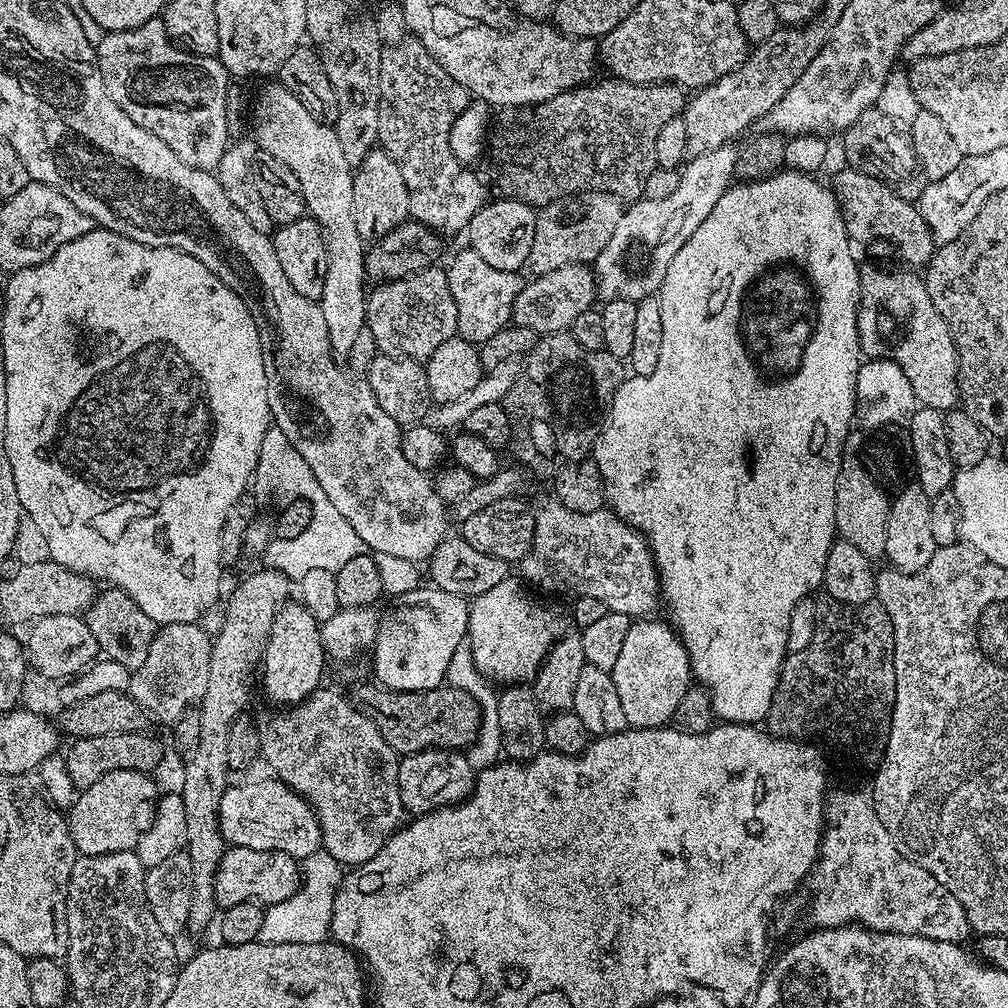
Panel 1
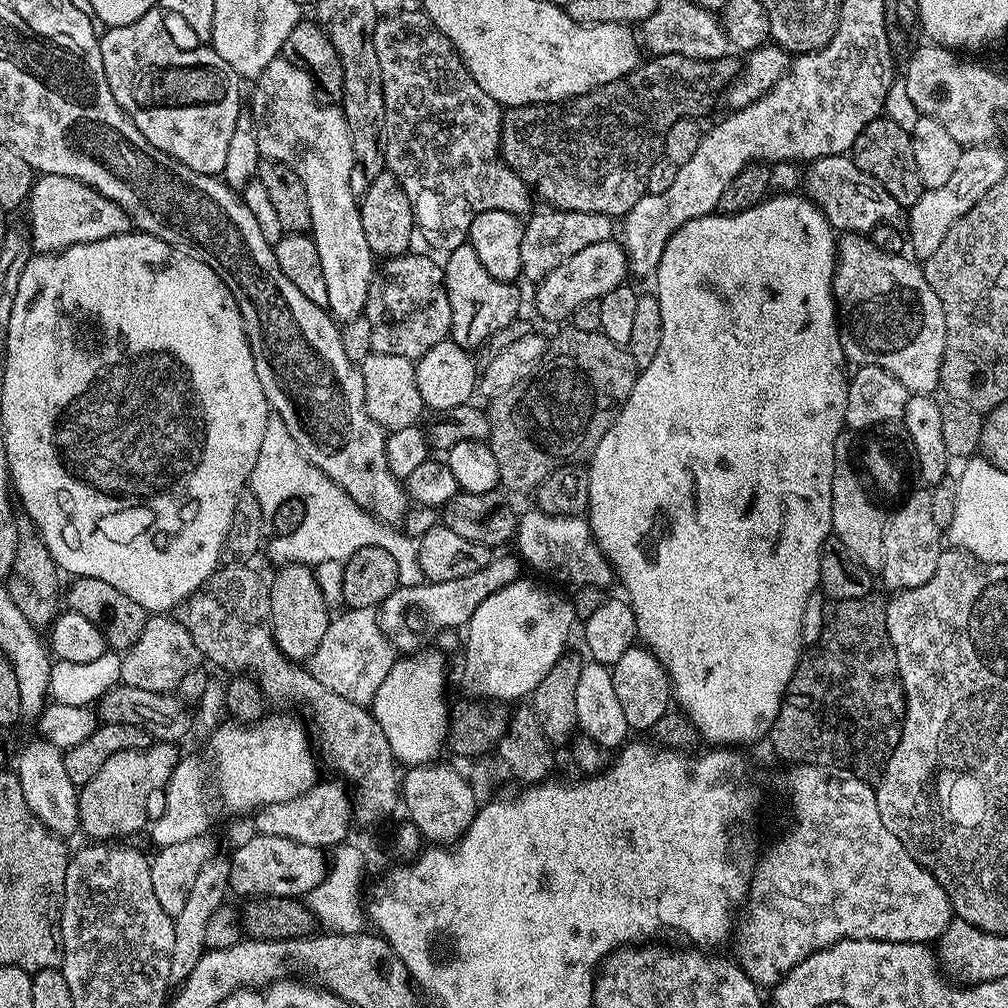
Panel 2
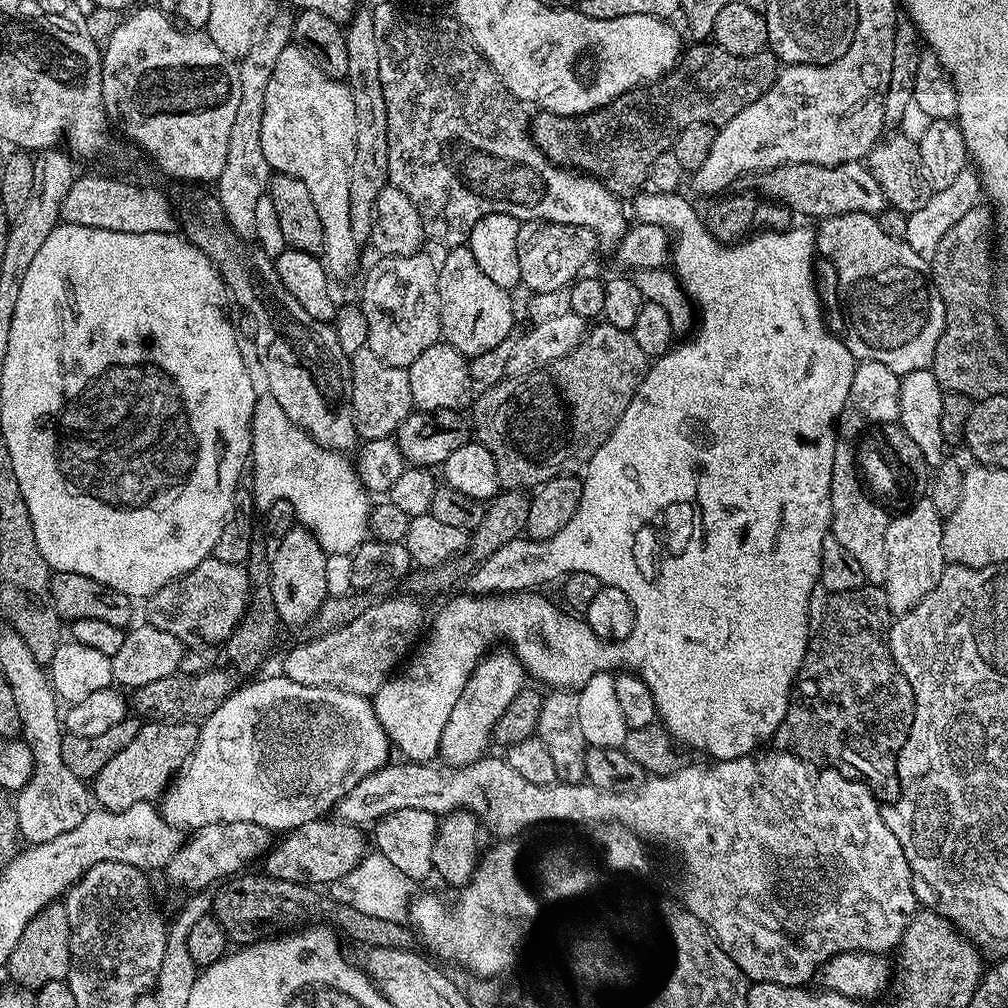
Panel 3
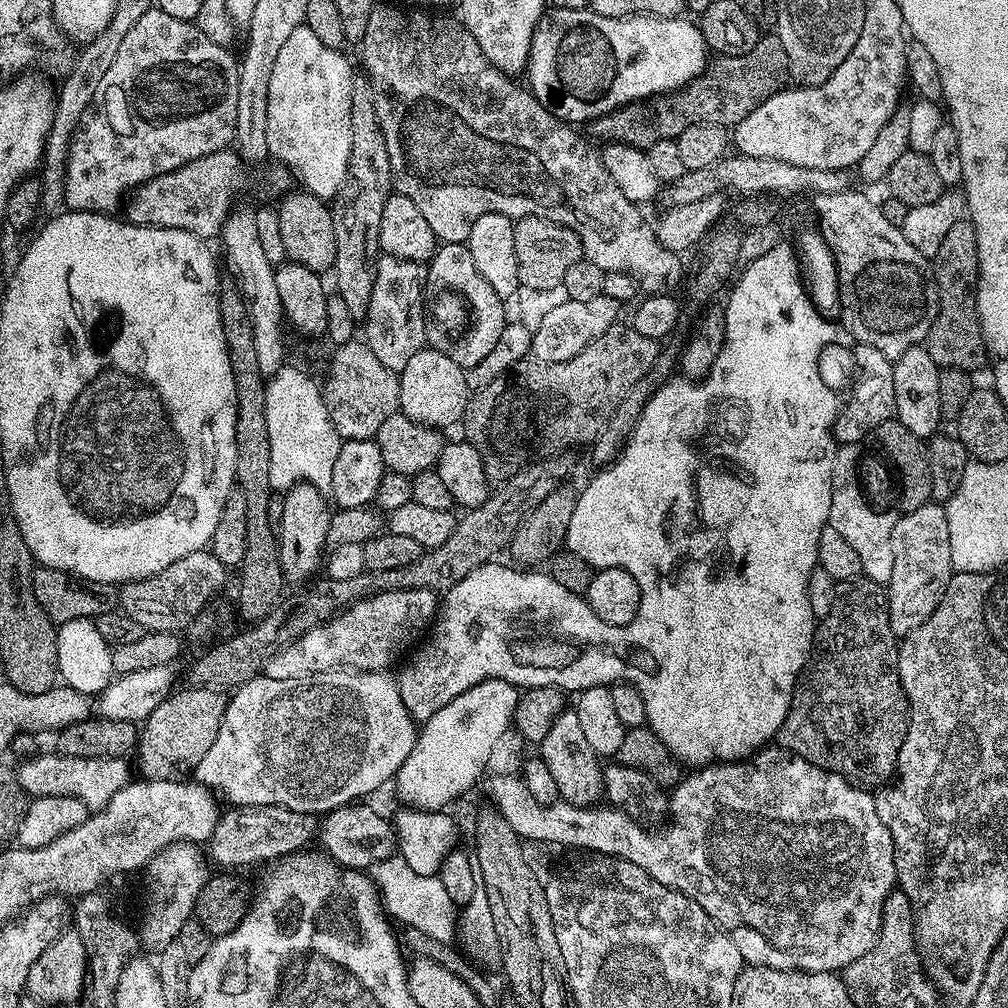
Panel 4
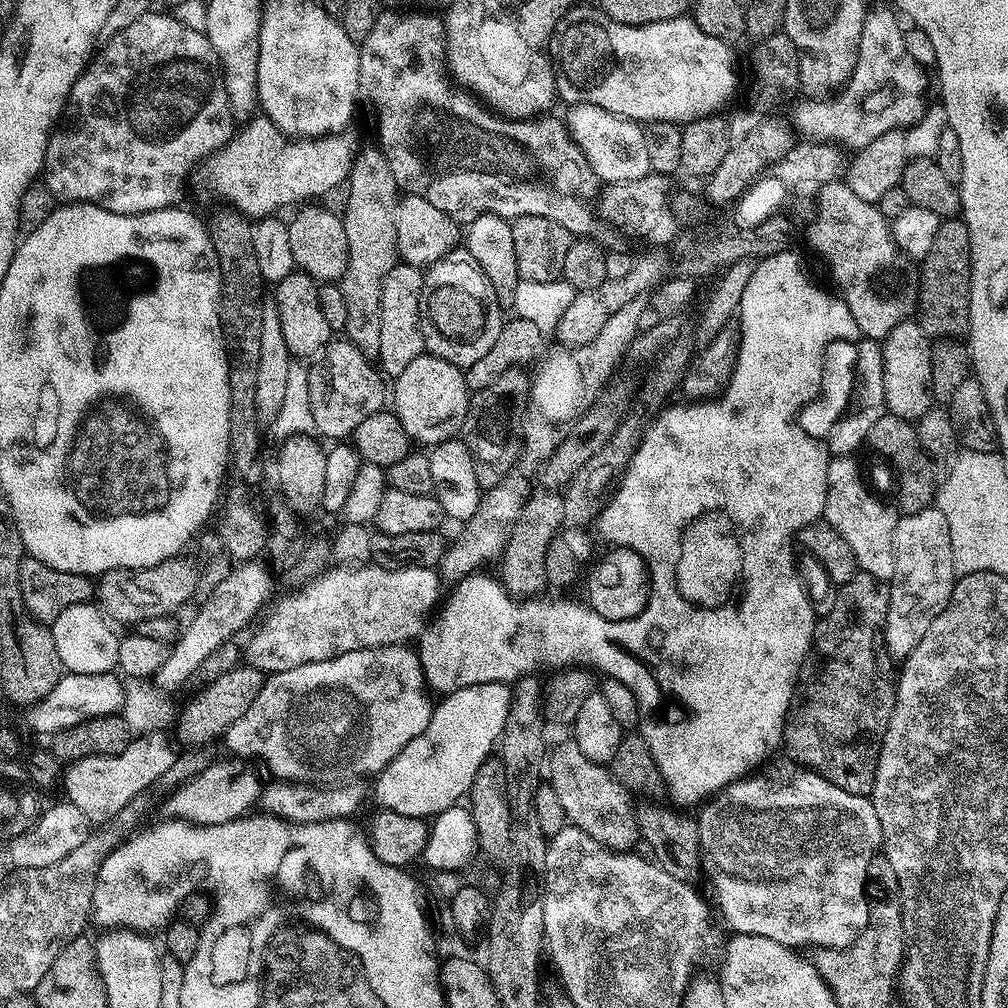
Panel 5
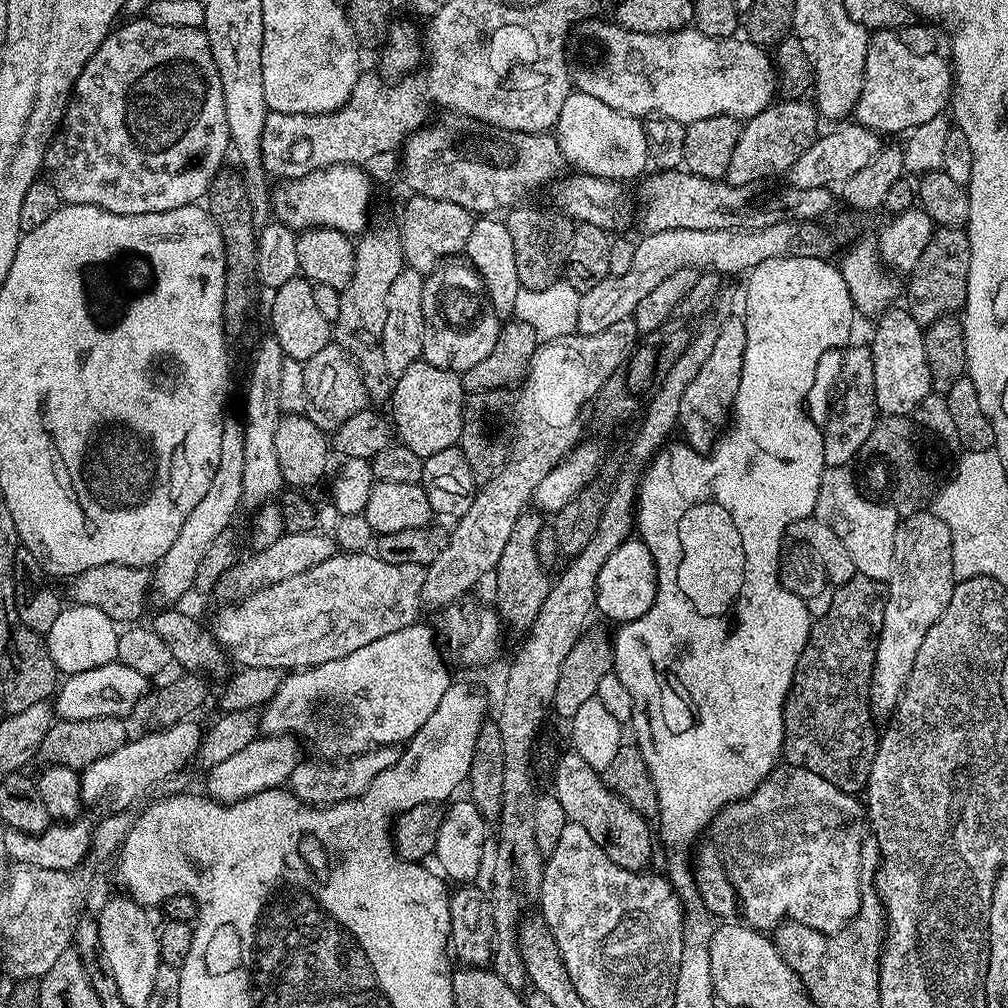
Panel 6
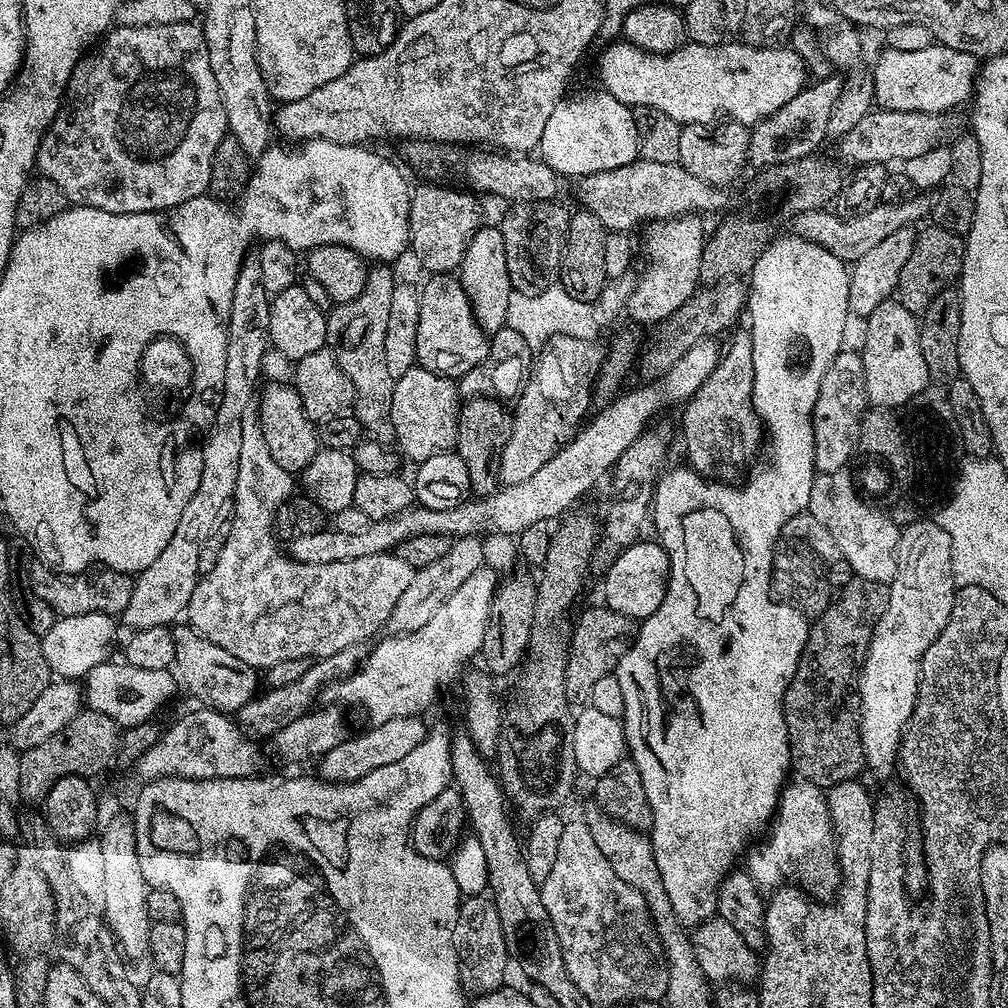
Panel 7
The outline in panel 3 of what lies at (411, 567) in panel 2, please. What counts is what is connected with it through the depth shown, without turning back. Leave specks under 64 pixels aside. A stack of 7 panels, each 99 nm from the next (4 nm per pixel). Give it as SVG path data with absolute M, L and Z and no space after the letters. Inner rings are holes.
M267 392L261 393L255 402L252 415L252 451L250 453L252 472L252 501L261 511L267 511L274 502L290 502L295 508L297 521L314 533L317 542L329 554L351 554L369 539L369 516L373 505L368 504L369 493L364 491L355 467L349 459L330 448L323 448L308 433L286 417L278 400Z

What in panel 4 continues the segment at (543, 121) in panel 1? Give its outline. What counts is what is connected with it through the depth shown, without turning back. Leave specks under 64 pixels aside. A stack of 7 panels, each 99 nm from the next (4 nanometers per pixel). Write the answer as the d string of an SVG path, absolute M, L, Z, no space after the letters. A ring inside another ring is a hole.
M764 34L754 50L737 56L713 55L704 67L704 73L678 91L624 104L605 116L597 116L591 121L590 128L600 142L619 142L647 150L654 146L654 142L675 140L682 130L702 122L738 125L746 118L746 114L750 114L750 110L762 106L766 98L778 94L789 80L788 59L786 50L782 50L782 42L774 34Z

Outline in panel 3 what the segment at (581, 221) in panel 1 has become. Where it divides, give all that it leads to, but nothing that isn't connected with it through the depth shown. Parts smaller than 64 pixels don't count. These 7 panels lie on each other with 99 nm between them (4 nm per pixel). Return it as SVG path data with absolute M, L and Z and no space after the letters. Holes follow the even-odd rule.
M549 220L523 221L518 230L520 284L528 287L532 294L550 294L567 289L583 273L580 271L591 262L596 248L598 249L598 241L593 228Z

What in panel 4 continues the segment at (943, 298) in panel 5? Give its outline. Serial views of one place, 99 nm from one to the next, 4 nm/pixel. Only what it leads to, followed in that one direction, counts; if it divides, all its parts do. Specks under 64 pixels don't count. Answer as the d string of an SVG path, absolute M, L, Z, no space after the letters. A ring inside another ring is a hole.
M967 219L958 223L942 238L942 246L938 246L938 254L931 257L932 277L938 290L940 312L934 318L934 326L930 326L926 347L930 358L934 358L936 365L942 370L956 368L959 372L975 373L975 368L985 367L986 349L984 335L980 329L980 319L976 313L976 279L978 278L978 246L976 232Z

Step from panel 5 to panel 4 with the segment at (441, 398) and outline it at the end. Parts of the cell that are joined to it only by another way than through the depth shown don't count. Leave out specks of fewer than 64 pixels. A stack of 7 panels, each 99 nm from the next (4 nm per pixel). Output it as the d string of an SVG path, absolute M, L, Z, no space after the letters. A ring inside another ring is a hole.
M425 346L418 350L418 354L414 354L414 358L410 358L410 363L398 375L400 411L406 418L441 430L448 430L451 424L459 425L463 421L470 389L468 373L461 361L455 361L431 346Z

